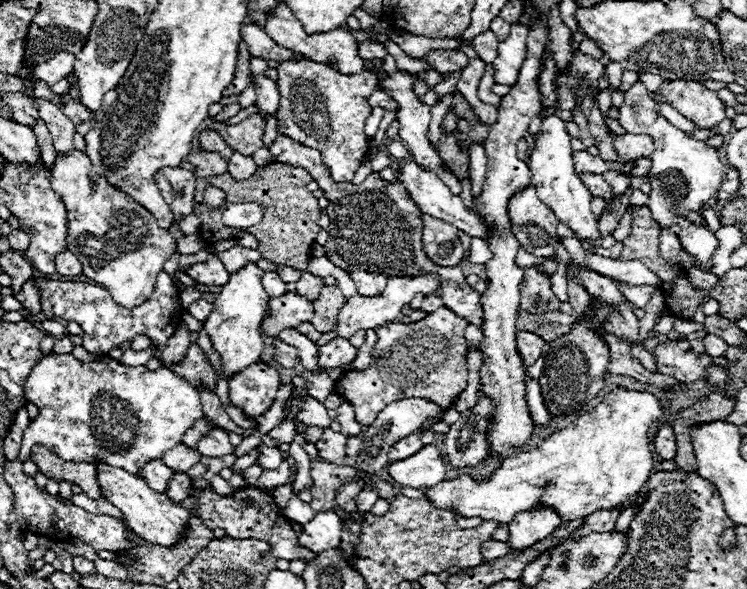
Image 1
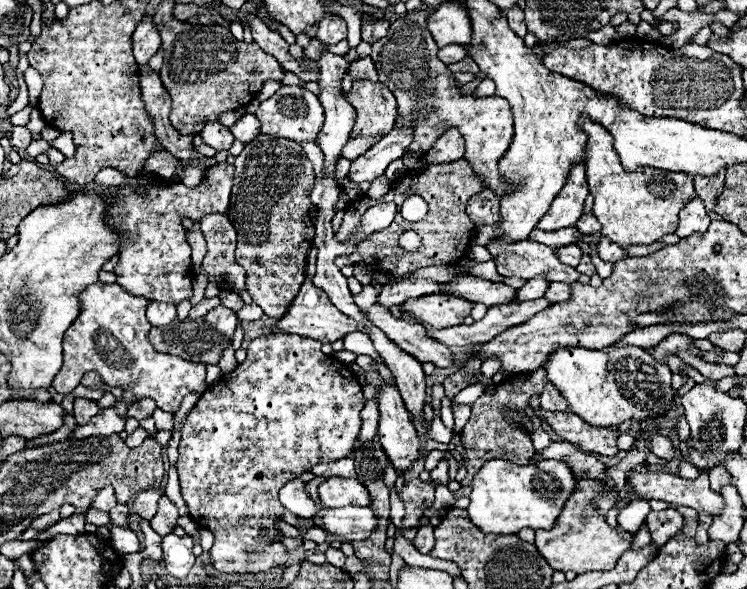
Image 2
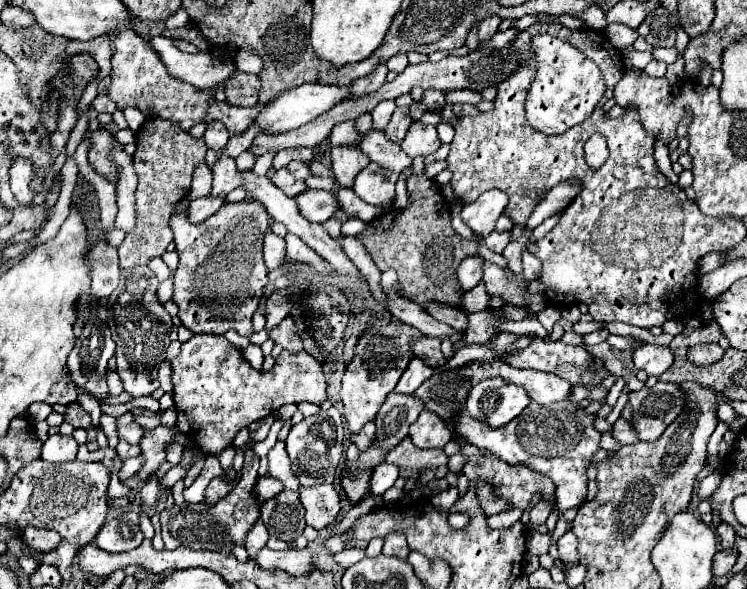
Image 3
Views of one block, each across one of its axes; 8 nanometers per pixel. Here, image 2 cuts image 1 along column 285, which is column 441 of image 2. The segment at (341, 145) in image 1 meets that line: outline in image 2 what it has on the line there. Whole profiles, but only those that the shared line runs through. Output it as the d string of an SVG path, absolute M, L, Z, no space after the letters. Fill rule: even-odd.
M426 8L414 14L406 12L398 16L390 24L388 34L372 44L372 54L370 54L378 70L378 80L388 84L388 88L398 100L396 124L412 124L412 128L416 128L412 148L408 148L406 154L426 152L450 126L458 126L462 136L466 138L464 158L472 164L478 176L484 178L486 188L502 196L504 192L512 190L512 184L504 184L498 172L498 160L510 148L510 142L514 138L510 106L504 98L498 96L474 98L472 94L470 96L460 94L460 88L452 72L436 56L438 46L426 24L430 12L432 10ZM428 76L432 76L432 82L422 82Z

